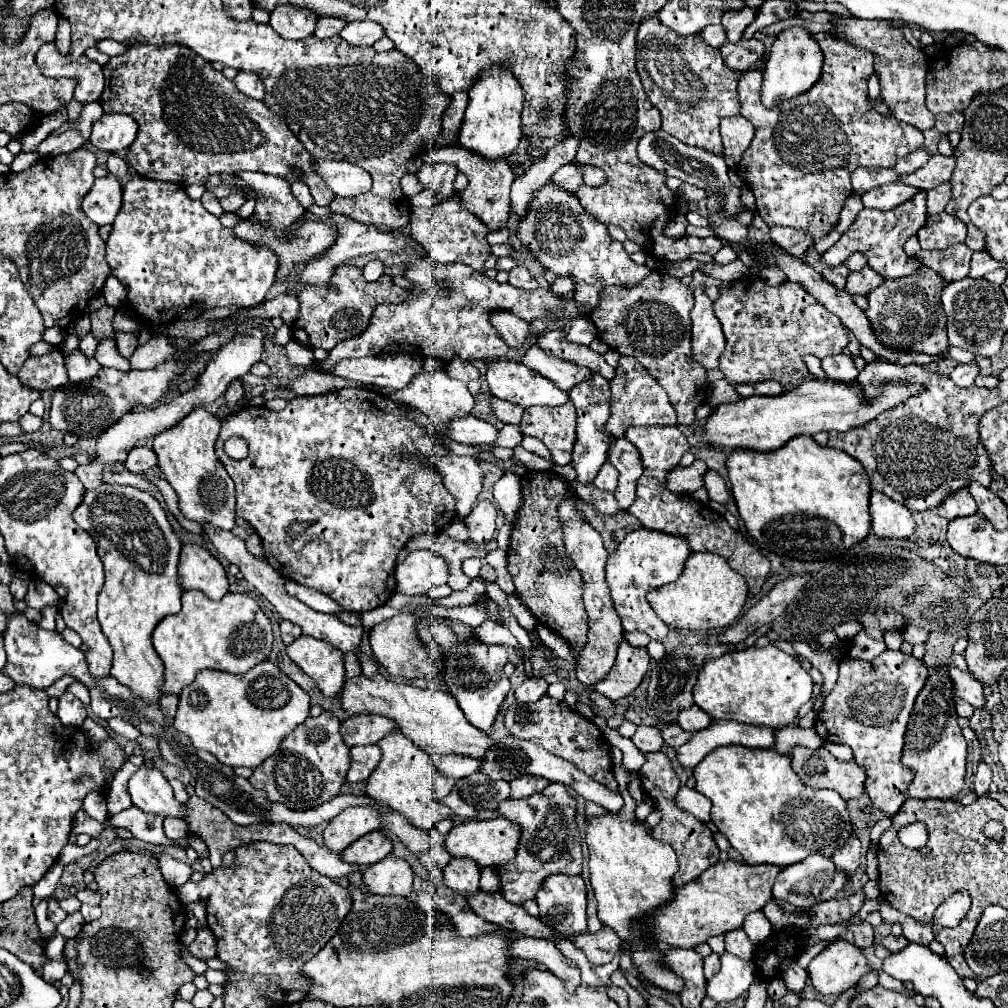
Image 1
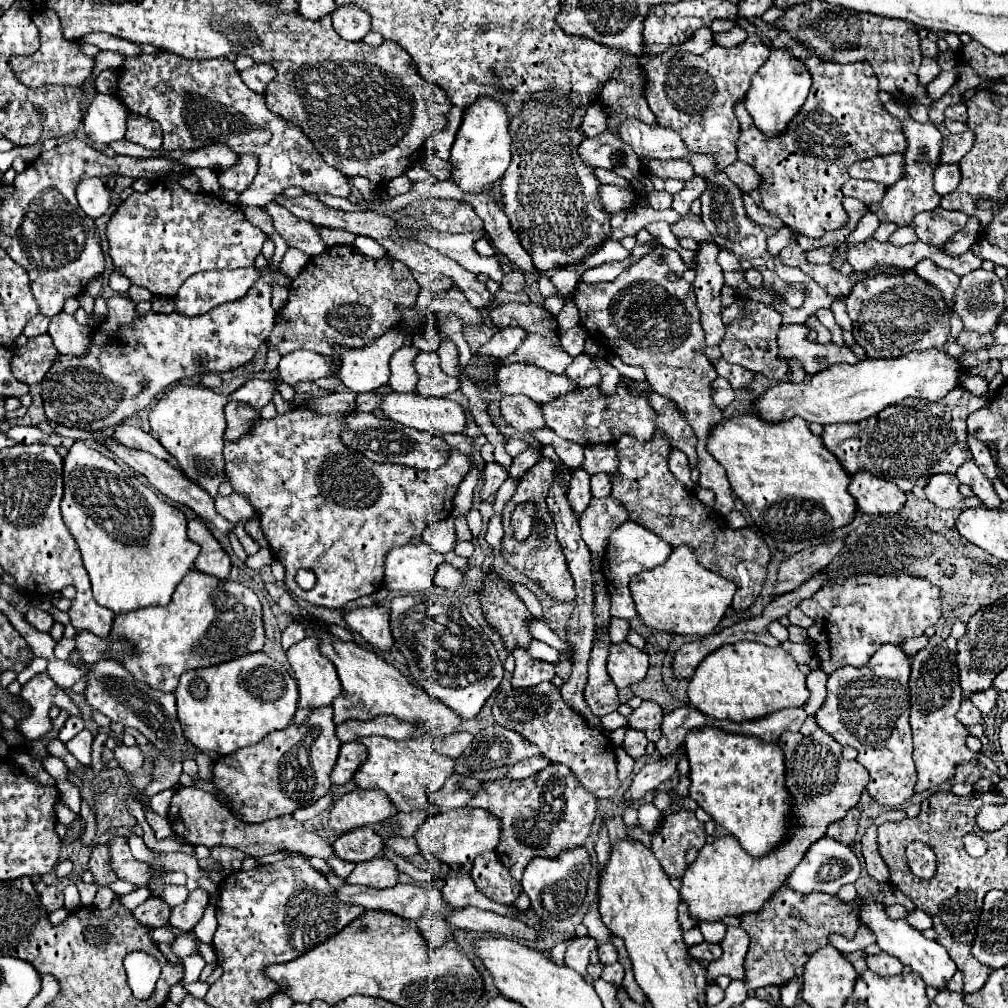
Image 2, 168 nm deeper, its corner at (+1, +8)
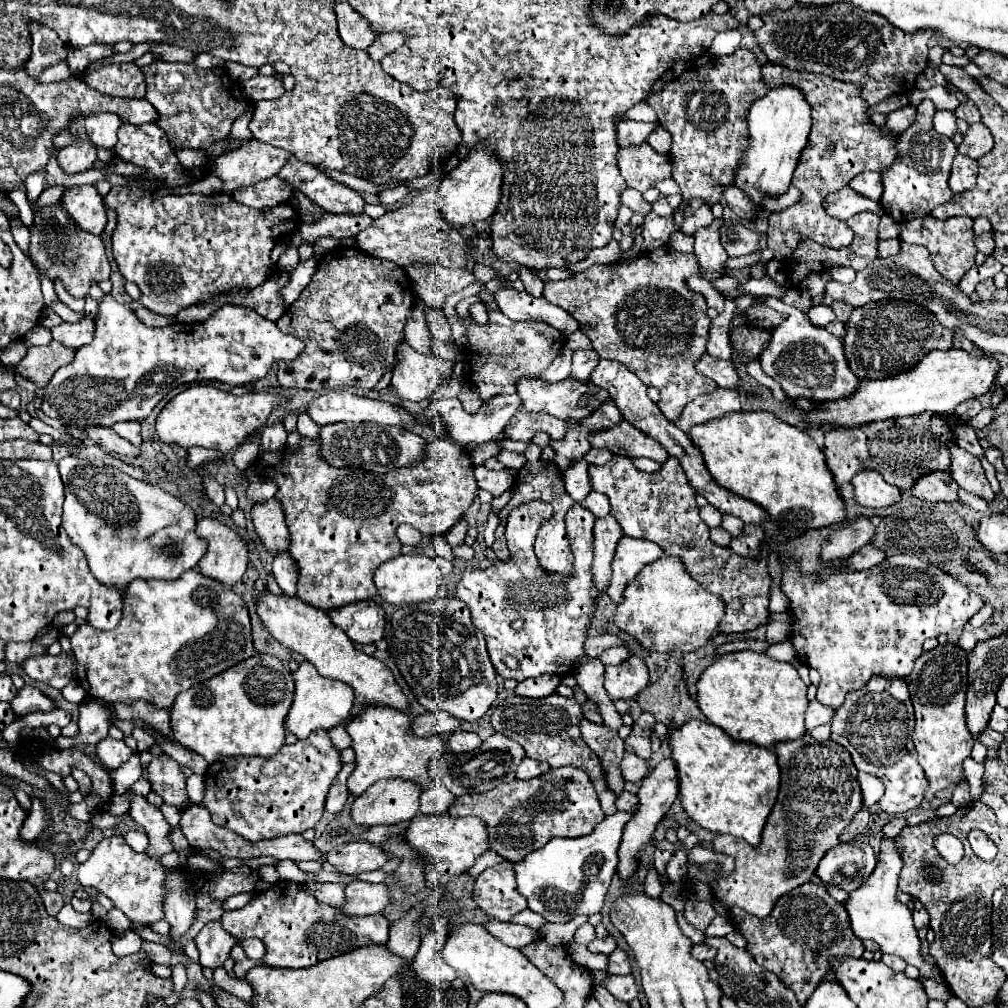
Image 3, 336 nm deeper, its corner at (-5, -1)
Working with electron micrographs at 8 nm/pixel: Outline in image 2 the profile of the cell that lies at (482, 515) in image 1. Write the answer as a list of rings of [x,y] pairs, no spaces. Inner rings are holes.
[[[491,462],[485,466],[485,472],[483,472],[483,486],[479,490],[479,498],[485,502],[489,500],[497,490],[499,486],[509,478],[507,470],[499,464],[499,462]]]

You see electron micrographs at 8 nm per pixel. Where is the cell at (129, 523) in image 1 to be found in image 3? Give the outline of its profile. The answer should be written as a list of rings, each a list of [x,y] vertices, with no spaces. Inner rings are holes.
[[[73,455],[61,459],[57,467],[65,483],[63,527],[71,541],[85,551],[93,575],[103,585],[125,591],[129,581],[137,577],[179,579],[205,555],[207,543],[195,533],[193,509],[161,487]]]

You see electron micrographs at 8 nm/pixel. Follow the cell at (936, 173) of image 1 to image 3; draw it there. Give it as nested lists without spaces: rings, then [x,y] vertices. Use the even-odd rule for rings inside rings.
[[[983,123],[969,125],[963,143],[957,147],[959,153],[969,155],[969,157],[975,157],[975,159],[983,157],[991,149],[993,149],[993,137],[991,137],[991,131]]]

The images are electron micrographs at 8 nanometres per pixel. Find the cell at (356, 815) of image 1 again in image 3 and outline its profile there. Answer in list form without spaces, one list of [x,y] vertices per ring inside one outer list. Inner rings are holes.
[[[383,779],[373,783],[367,793],[359,795],[351,809],[351,819],[359,825],[395,825],[399,821],[411,821],[419,813],[419,797],[423,789],[407,779]]]

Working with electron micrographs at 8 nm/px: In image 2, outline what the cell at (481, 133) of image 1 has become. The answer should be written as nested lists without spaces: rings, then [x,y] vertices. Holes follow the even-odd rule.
[[[479,96],[463,112],[463,124],[455,136],[451,148],[453,180],[465,192],[481,192],[485,186],[499,180],[511,162],[511,134],[509,134],[509,114],[499,100],[491,96]]]

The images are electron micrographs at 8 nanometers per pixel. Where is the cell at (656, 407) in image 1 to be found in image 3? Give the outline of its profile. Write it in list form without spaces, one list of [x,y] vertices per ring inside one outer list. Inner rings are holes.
[[[621,421],[619,425],[615,425],[615,429],[605,429],[603,433],[593,433],[591,445],[605,447],[615,455],[623,455],[623,457],[631,457],[631,459],[647,457],[657,463],[665,463],[669,457],[667,449],[661,443],[647,437],[645,433],[639,433],[627,421]]]

